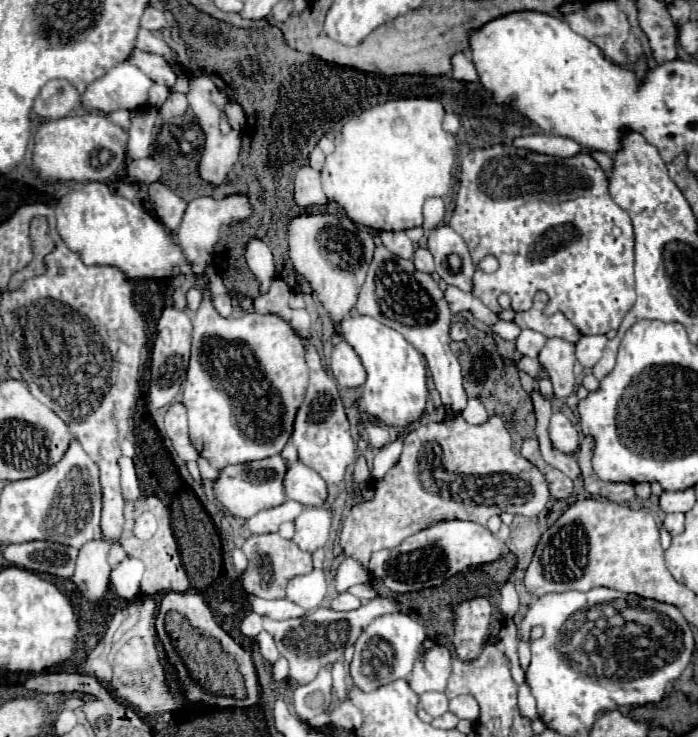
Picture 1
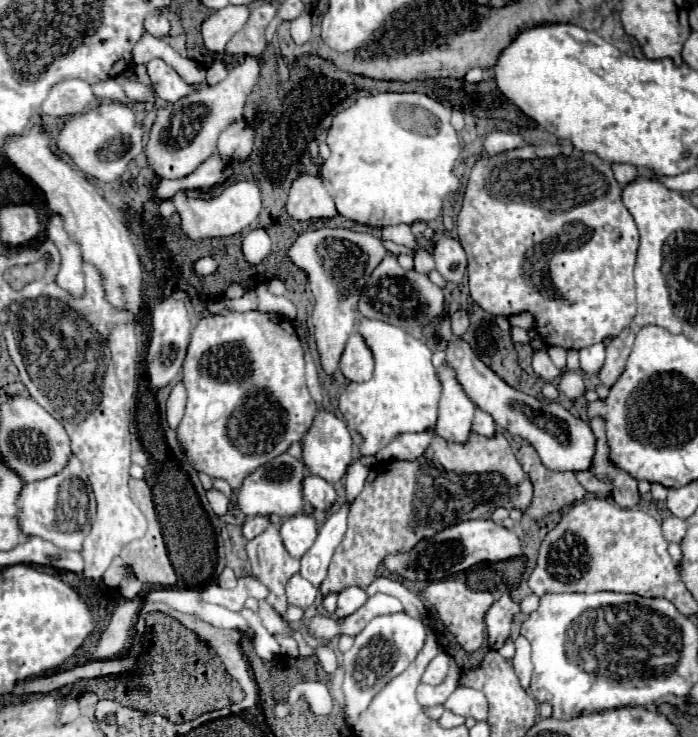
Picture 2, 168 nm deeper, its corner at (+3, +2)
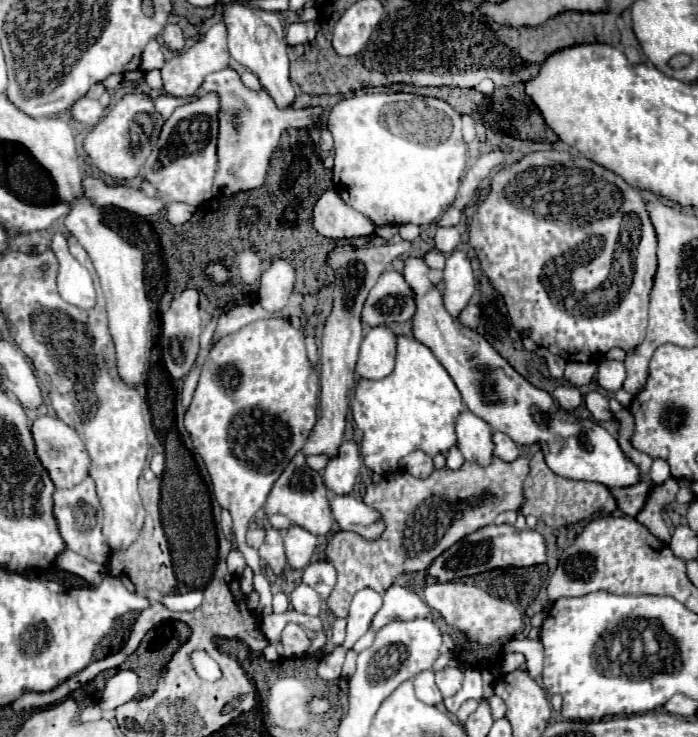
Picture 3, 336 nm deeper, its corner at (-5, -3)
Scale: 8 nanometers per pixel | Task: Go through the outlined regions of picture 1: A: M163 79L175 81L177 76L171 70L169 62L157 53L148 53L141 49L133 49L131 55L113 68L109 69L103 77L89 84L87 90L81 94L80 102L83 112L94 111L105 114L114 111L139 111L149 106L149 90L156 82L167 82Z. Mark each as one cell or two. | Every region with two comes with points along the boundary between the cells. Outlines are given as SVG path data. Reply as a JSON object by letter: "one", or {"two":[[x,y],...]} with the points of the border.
{"A":{"two":[[126,59],[128,62],[135,64],[155,82]]}}

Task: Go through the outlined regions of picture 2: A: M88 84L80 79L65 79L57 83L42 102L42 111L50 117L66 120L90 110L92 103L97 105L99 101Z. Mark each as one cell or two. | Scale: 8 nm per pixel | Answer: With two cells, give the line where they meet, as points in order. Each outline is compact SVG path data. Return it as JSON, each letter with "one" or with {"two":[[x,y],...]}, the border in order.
{"A":"one"}

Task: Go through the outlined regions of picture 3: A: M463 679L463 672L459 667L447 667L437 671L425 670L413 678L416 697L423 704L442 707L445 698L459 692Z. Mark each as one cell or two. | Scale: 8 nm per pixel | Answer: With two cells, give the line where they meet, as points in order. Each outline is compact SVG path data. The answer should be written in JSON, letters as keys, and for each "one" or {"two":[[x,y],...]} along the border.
{"A":{"two":[[435,671],[434,681],[444,698]]}}

